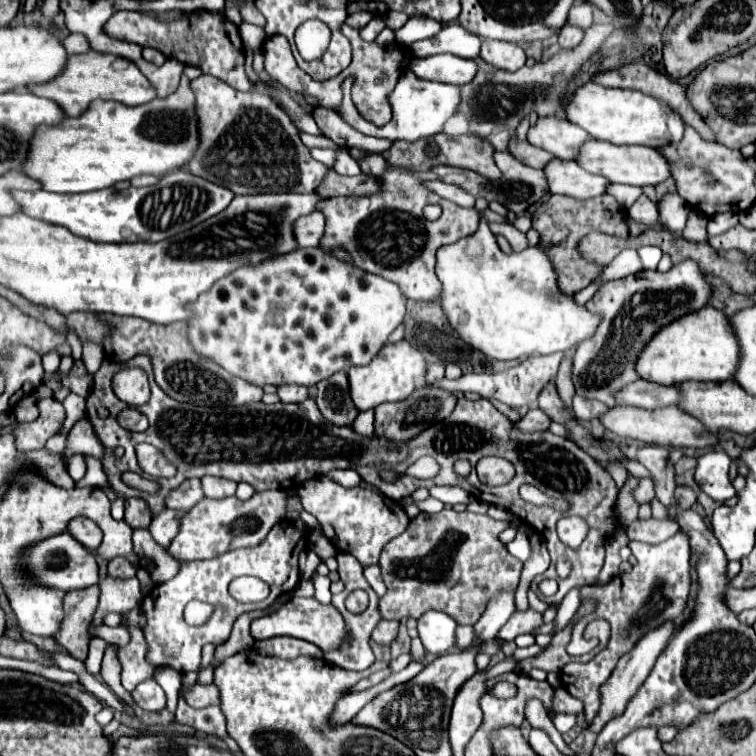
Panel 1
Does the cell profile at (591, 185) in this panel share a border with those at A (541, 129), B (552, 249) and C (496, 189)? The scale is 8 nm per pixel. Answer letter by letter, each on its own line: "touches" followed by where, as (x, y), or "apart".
A: touches (563, 158)
B: touches (576, 197)
C: touches (546, 181)

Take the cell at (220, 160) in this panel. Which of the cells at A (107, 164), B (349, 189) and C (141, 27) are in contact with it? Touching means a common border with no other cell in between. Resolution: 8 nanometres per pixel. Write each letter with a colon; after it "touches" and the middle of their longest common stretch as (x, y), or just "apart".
A: touches (196, 120)
B: touches (321, 180)
C: touches (227, 84)

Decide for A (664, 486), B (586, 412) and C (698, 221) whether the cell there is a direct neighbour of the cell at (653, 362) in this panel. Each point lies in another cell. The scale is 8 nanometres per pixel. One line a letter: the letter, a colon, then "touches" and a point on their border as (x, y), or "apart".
A: apart
B: apart
C: apart

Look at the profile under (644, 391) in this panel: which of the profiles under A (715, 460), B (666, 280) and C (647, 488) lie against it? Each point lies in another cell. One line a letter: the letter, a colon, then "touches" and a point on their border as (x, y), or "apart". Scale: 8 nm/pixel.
A: apart
B: touches (620, 389)
C: apart

